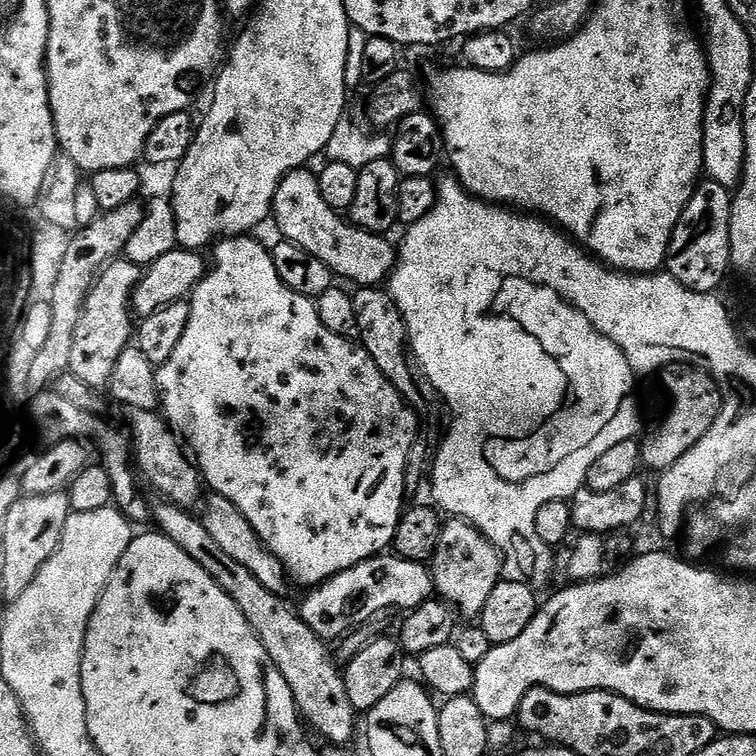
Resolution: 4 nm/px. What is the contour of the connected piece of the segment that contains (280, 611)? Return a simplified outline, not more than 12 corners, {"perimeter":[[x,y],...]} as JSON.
{"perimeter":[[150,516],[242,610],[307,727],[351,745],[341,665],[284,596],[225,554],[203,519]]}

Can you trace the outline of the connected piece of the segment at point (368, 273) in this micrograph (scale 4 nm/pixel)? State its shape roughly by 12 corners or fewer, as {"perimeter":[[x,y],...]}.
{"perimeter":[[317,173],[285,174],[270,216],[279,235],[349,285],[383,285],[387,235],[332,209]]}

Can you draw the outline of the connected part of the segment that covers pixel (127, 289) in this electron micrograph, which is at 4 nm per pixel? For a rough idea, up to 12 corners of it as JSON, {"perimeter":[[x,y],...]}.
{"perimeter":[[113,262],[78,322],[70,370],[111,385],[134,336],[130,293],[139,267]]}

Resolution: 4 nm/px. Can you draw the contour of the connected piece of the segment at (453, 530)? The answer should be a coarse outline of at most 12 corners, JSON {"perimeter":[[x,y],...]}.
{"perimeter":[[445,523],[430,561],[435,595],[479,617],[501,582],[499,550]]}

